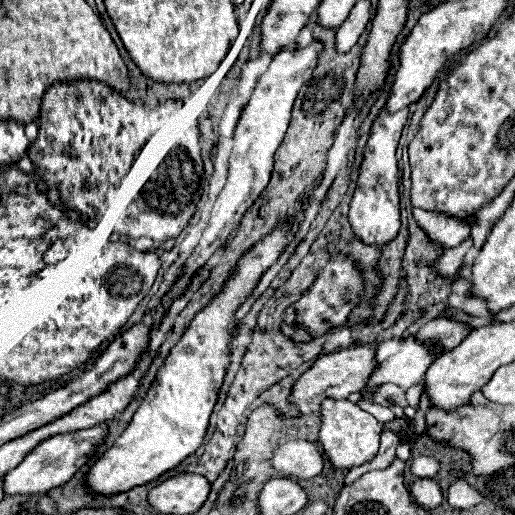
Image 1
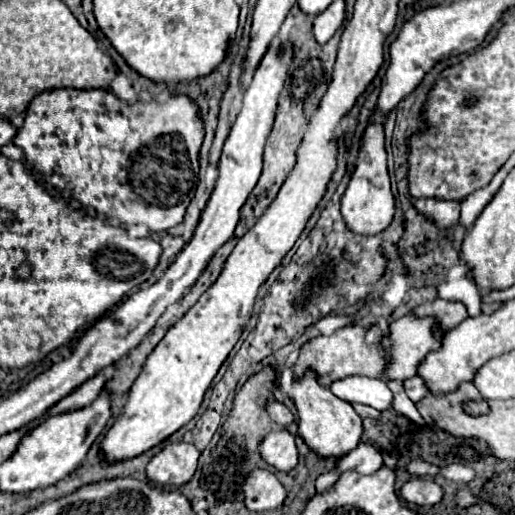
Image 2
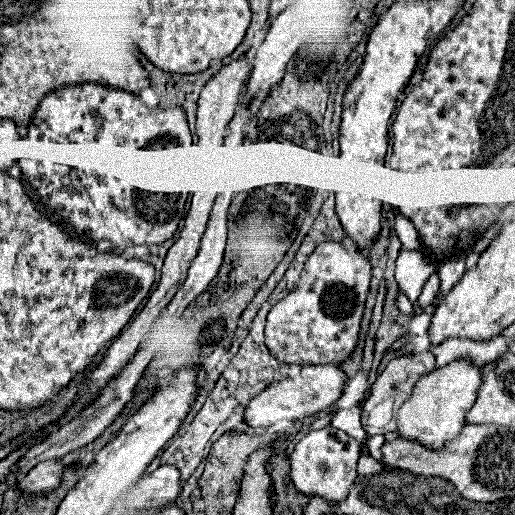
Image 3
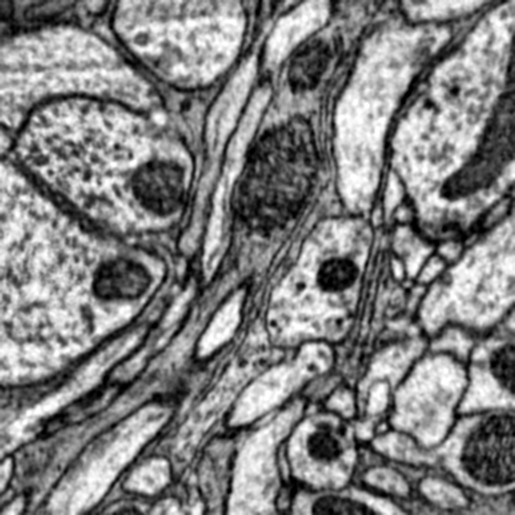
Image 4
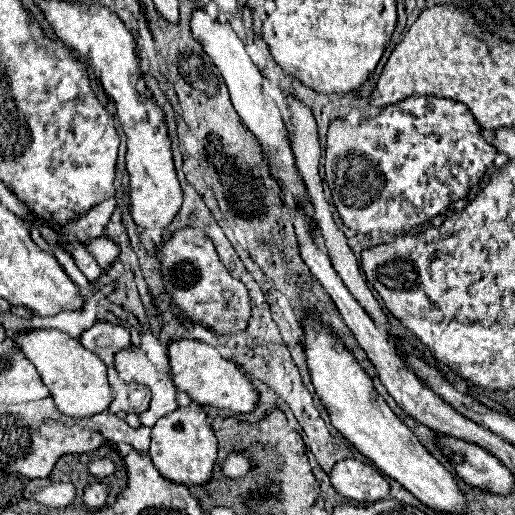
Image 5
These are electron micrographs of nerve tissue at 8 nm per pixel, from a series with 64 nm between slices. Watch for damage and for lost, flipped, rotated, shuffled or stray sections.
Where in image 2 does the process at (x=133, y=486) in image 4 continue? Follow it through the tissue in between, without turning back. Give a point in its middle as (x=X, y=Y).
(x=177, y=465)

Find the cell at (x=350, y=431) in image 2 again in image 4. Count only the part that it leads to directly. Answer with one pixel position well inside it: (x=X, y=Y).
(x=322, y=450)

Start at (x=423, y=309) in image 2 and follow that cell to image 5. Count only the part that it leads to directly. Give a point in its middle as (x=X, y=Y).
(x=104, y=340)

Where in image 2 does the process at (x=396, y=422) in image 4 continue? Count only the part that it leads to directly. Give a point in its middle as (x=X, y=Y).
(x=464, y=351)

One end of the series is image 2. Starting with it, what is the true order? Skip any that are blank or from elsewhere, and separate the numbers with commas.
2, 1, 5, 3, 4

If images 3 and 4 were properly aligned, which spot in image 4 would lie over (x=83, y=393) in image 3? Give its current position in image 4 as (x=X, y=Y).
(x=87, y=373)

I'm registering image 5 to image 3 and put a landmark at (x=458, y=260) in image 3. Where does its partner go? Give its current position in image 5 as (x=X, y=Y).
(x=53, y=243)

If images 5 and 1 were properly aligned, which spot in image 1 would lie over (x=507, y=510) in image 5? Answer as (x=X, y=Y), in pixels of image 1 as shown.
(x=20, y=500)

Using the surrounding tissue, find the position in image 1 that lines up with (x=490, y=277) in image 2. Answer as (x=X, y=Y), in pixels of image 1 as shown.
(x=506, y=288)

